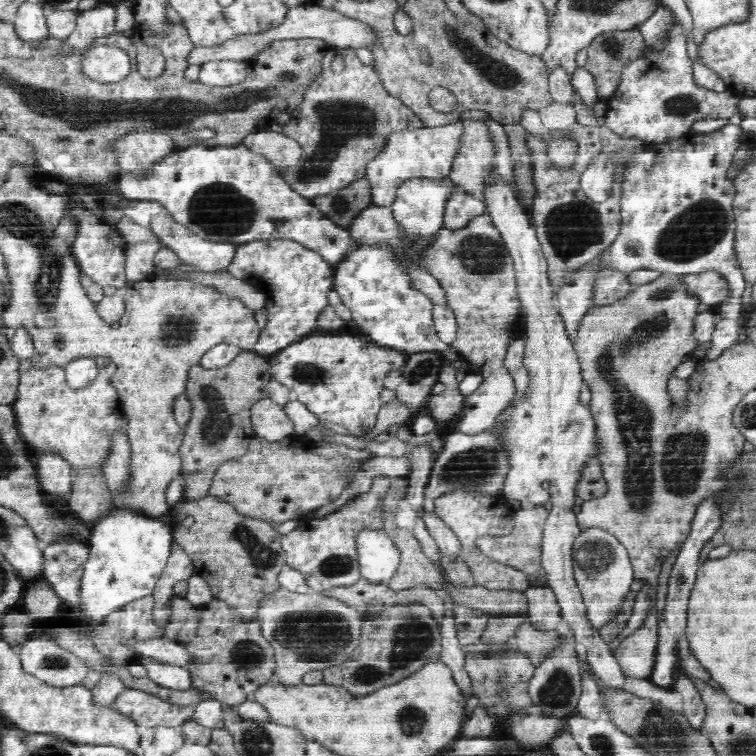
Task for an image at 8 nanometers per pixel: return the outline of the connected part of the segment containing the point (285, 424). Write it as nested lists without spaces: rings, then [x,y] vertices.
[[[270,397],[252,405],[251,421],[256,436],[269,442],[277,442],[294,434],[294,423],[288,413]]]

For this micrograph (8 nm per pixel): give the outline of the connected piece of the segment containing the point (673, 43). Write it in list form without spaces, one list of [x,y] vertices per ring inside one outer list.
[[[670,11],[670,24],[662,30],[660,42],[656,46],[644,46],[644,50],[630,62],[626,62],[620,70],[620,82],[616,90],[610,97],[606,98],[608,103],[608,112],[604,125],[618,136],[624,138],[633,138],[642,141],[670,141],[680,138],[688,130],[692,129],[694,123],[705,118],[729,119],[737,113],[736,102],[738,95],[727,92],[718,92],[710,90],[703,84],[697,82],[694,76],[692,60],[688,56],[688,36],[684,32],[684,26],[680,24],[680,18],[674,11]]]

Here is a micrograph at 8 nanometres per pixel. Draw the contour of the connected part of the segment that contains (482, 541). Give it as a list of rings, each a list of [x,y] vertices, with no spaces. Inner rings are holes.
[[[535,501],[535,506],[531,508],[514,510],[515,525],[510,534],[504,536],[484,535],[477,538],[476,544],[486,556],[495,561],[523,570],[528,575],[529,586],[549,586],[546,571],[540,565],[540,544],[542,544],[543,528],[548,517],[549,511],[543,507],[542,502]]]

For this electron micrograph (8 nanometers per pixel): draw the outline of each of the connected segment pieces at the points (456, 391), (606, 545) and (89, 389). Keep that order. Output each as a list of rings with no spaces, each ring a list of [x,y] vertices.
[[[445,366],[440,371],[439,382],[442,382],[445,388],[438,396],[432,398],[429,413],[438,422],[448,423],[460,415],[465,396],[460,393],[460,382],[456,378],[454,368]]]
[[[588,526],[580,530],[572,546],[573,575],[576,586],[586,607],[586,617],[590,629],[598,633],[604,624],[608,624],[620,610],[630,592],[634,578],[634,567],[627,548],[609,531],[601,526]]]
[[[110,361],[106,366],[98,368],[98,374],[86,386],[74,388],[69,385],[62,364],[32,364],[26,372],[22,372],[19,380],[19,397],[12,403],[19,433],[31,451],[40,448],[55,448],[73,468],[82,468],[86,464],[100,464],[108,452],[112,430],[125,426],[125,418],[116,389],[110,385],[110,377],[116,372],[116,363]]]

